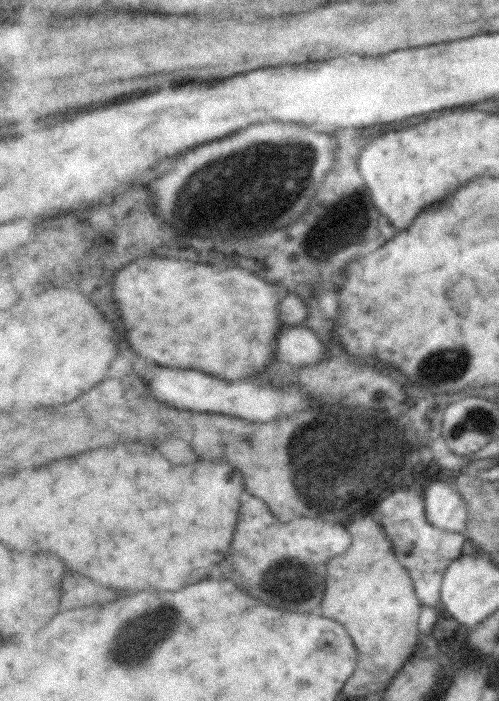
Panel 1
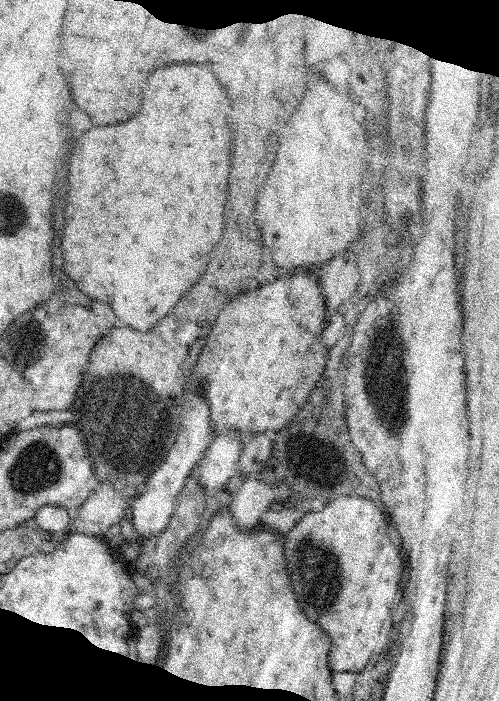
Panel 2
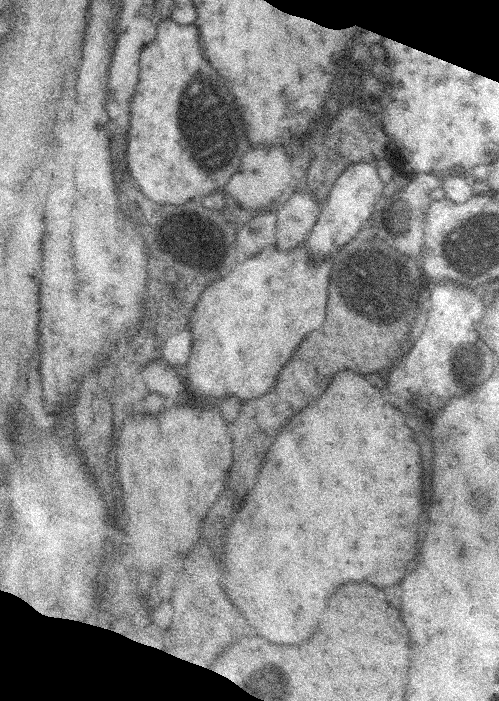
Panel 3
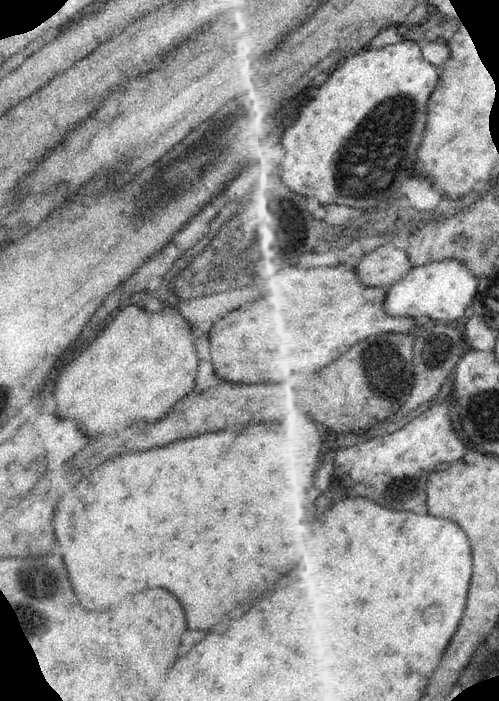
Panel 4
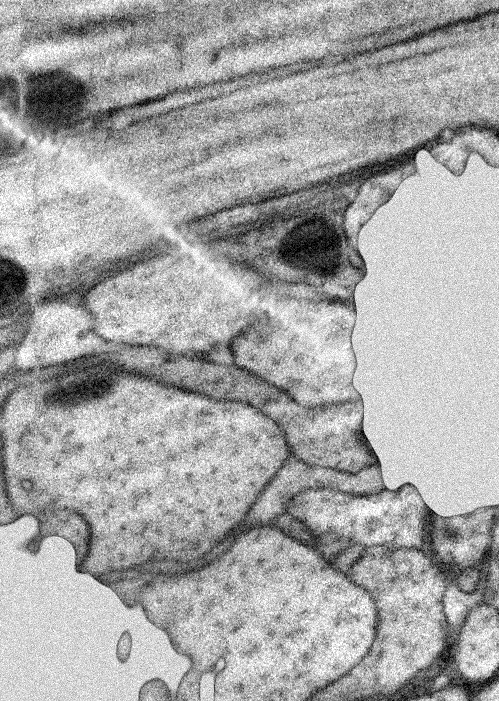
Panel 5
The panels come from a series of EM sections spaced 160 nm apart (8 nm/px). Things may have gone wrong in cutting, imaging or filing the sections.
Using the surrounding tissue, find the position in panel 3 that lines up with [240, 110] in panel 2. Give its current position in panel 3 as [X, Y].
[240, 591]

